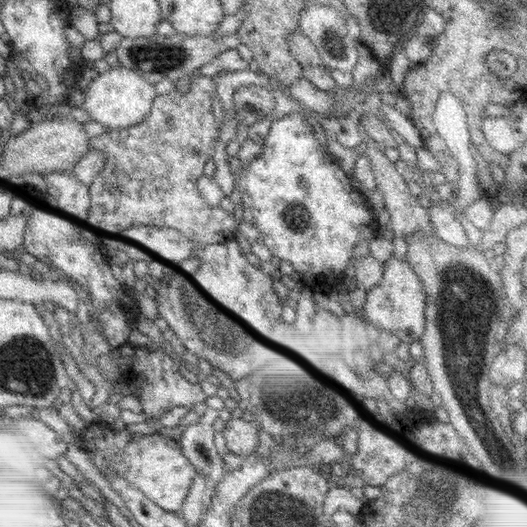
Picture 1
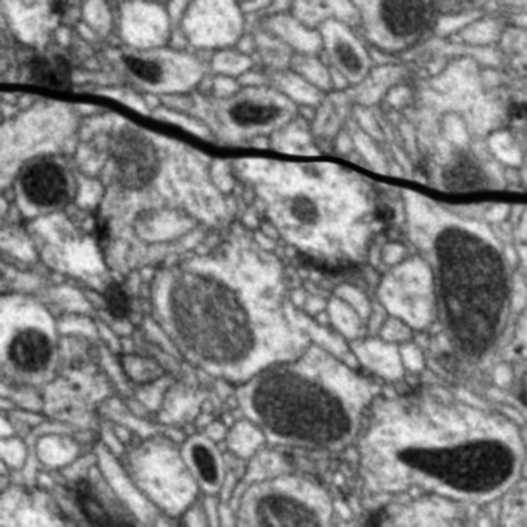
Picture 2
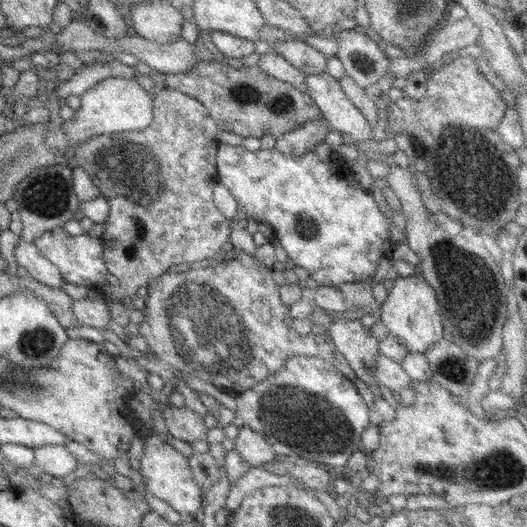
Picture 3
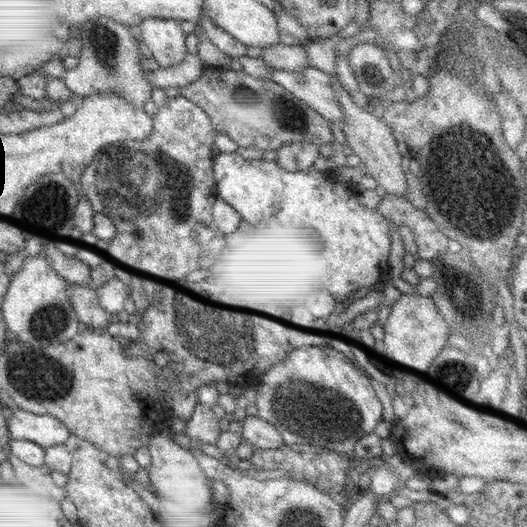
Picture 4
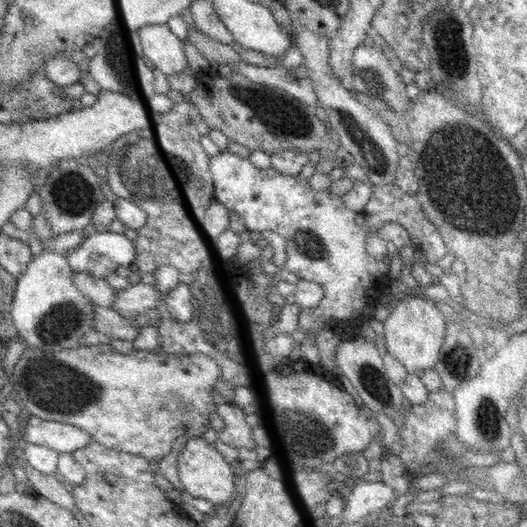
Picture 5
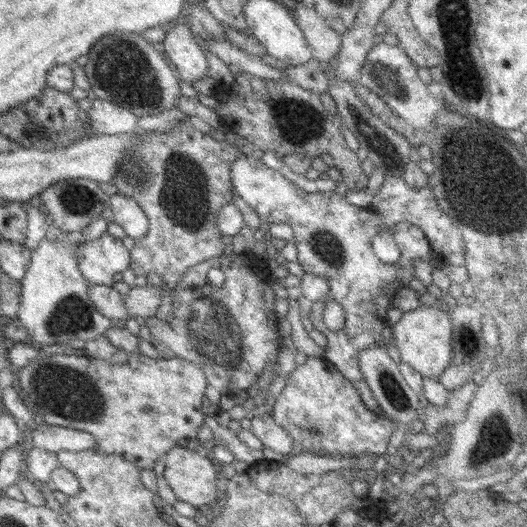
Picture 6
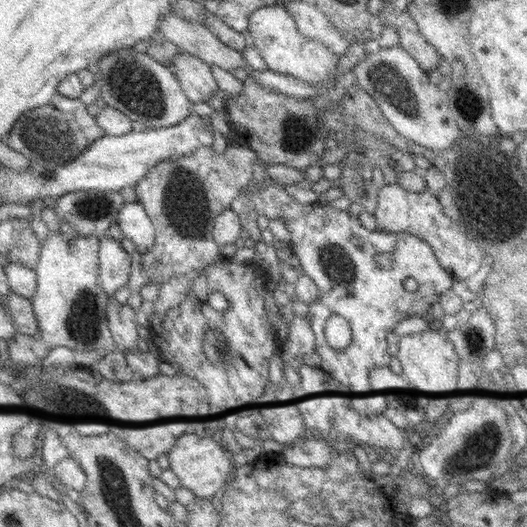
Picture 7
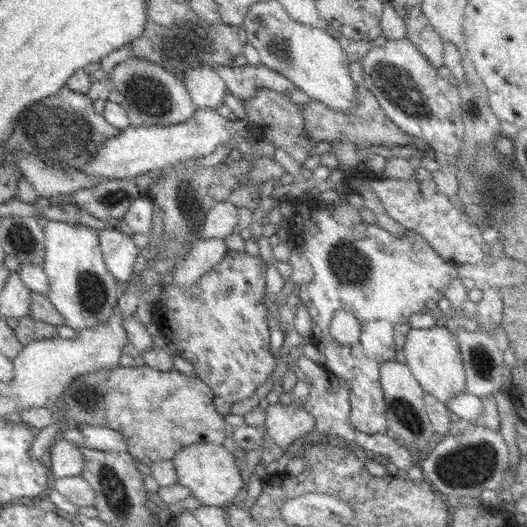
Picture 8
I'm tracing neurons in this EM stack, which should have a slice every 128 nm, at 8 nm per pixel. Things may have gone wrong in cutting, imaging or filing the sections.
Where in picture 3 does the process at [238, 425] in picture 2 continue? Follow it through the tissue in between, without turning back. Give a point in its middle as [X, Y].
[256, 451]

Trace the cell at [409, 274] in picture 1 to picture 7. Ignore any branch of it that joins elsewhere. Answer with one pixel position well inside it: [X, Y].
[430, 364]

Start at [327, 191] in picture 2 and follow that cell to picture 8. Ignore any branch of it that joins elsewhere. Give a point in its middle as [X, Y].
[383, 280]

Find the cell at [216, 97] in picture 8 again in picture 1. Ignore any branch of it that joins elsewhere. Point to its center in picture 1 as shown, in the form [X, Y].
[135, 13]

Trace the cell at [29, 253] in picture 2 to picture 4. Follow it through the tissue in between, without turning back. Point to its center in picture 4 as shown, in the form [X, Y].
[76, 272]

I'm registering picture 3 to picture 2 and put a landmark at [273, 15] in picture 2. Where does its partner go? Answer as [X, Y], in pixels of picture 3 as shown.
[275, 6]

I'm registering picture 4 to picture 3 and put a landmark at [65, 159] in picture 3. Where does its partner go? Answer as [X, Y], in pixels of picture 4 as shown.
[60, 169]

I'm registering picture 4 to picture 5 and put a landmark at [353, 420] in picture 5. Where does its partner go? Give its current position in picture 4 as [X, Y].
[372, 401]

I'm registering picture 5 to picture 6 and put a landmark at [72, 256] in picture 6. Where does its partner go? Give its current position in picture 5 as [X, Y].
[79, 254]

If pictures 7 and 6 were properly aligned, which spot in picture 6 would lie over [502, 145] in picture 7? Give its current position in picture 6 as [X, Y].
[502, 137]

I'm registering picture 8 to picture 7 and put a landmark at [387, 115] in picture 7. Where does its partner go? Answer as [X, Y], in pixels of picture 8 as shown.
[387, 110]

